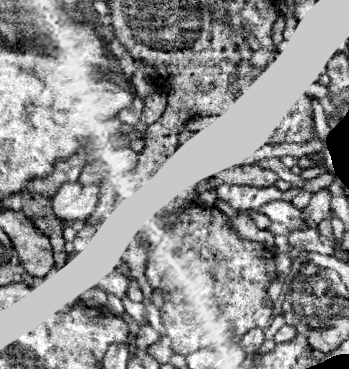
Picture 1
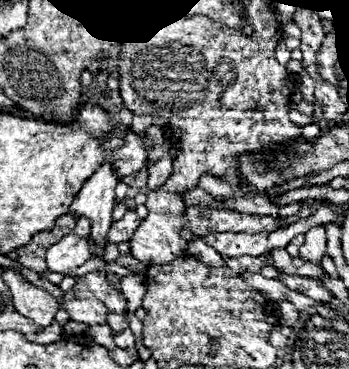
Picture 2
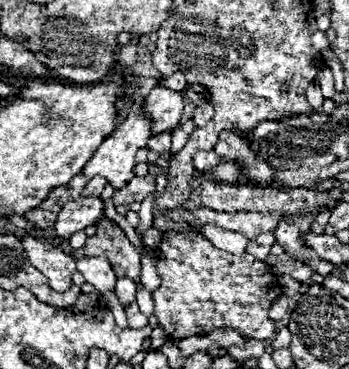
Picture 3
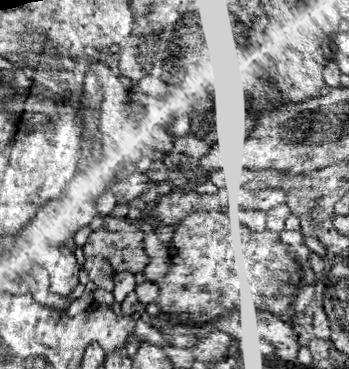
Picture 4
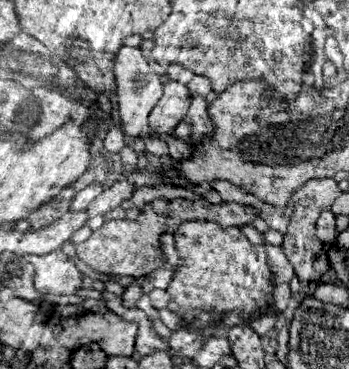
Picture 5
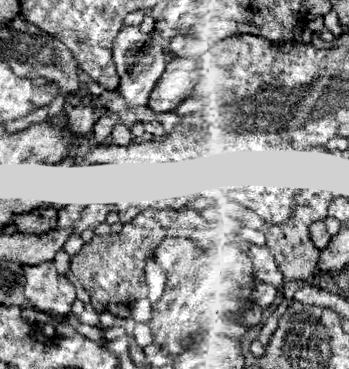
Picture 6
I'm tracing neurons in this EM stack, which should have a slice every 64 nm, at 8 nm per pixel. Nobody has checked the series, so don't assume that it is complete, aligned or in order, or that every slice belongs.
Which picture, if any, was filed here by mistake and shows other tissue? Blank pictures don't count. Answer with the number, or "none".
none

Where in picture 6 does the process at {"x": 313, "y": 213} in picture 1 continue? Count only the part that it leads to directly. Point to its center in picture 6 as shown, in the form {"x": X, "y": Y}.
{"x": 341, "y": 209}

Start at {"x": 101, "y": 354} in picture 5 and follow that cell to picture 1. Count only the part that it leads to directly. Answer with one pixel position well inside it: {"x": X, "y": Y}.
{"x": 115, "y": 365}

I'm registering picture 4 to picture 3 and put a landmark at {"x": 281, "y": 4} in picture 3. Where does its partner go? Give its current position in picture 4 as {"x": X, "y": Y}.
{"x": 275, "y": 0}

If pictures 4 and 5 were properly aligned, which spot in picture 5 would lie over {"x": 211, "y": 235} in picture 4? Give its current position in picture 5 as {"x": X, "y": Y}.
{"x": 209, "y": 244}

